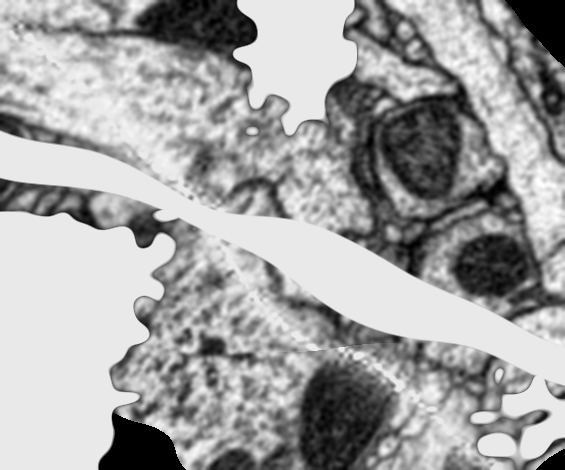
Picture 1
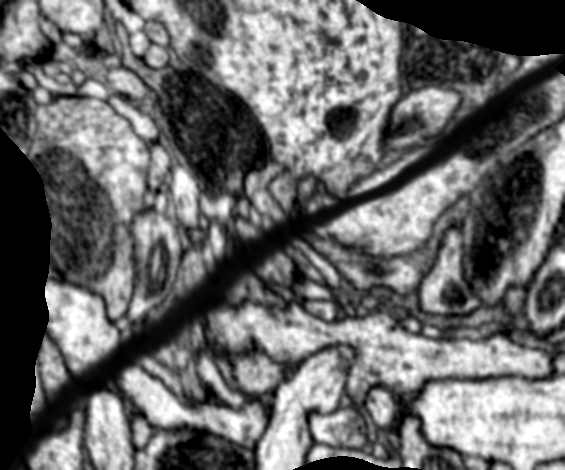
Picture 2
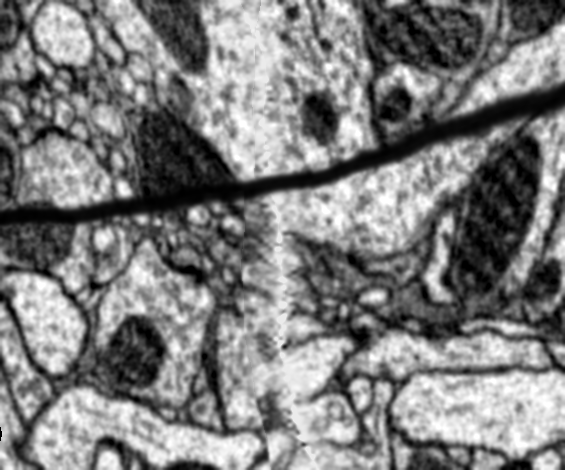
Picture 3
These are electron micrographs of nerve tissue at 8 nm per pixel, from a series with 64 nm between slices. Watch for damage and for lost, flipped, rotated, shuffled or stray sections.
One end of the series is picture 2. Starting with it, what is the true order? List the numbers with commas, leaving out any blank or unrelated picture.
2, 3, 1

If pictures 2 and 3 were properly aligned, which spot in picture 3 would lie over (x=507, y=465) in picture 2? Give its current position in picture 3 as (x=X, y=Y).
(x=499, y=452)

